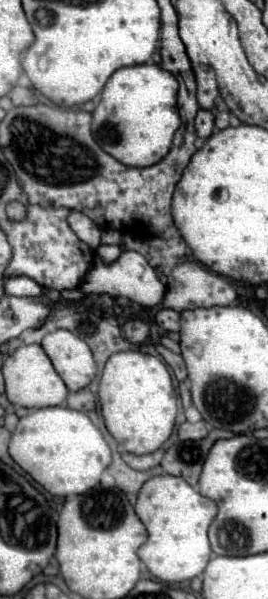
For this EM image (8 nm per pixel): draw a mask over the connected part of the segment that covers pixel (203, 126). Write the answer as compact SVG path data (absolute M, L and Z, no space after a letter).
M200 109L196 115L196 133L200 139L208 139L214 133L214 115L206 109Z

